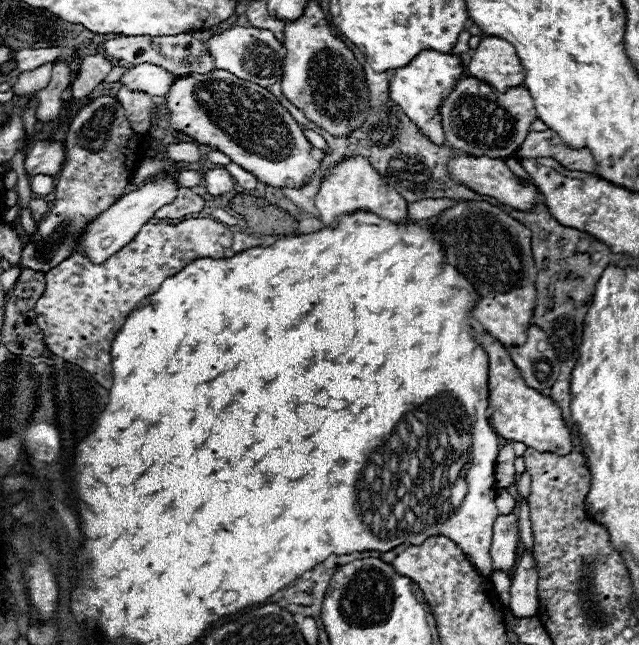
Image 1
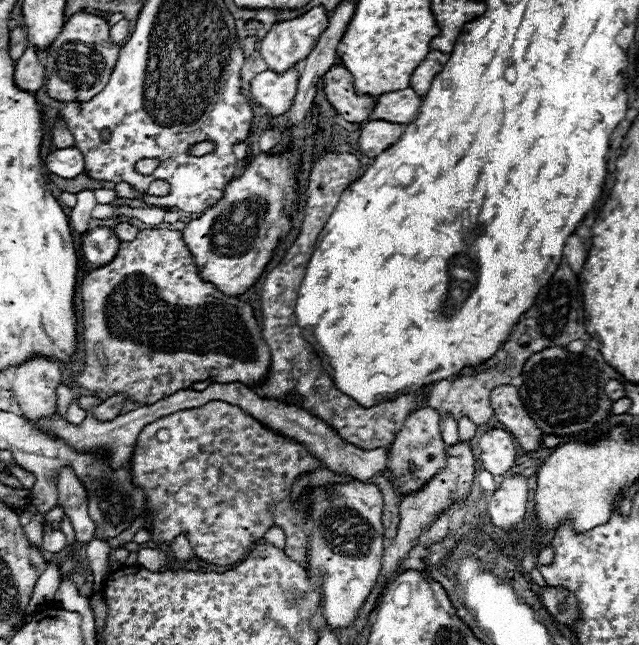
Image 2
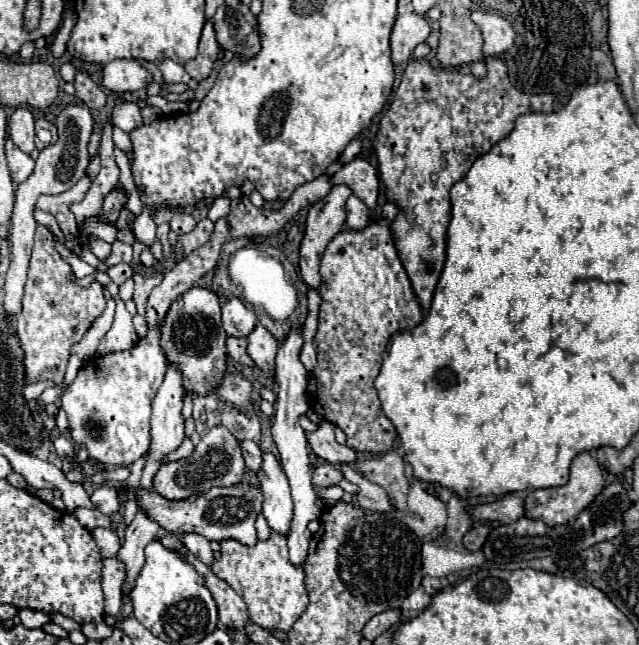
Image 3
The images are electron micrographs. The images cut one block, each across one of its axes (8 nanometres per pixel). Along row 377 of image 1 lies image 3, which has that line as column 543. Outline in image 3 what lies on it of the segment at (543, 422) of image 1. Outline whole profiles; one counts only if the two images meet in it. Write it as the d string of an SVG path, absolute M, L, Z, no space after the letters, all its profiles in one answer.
M580 452L572 464L570 464L570 480L564 486L558 488L544 488L544 490L534 490L526 498L526 516L528 518L538 518L546 522L548 526L554 524L566 524L574 520L604 488L604 470L598 464L598 460L590 452Z

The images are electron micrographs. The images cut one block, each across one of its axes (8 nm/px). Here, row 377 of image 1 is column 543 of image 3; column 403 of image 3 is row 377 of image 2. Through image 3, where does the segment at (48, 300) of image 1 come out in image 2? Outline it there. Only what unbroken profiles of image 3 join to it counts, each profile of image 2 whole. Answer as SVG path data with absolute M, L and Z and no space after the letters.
M140 230L136 240L122 242L112 262L92 270L82 280L78 318L86 364L76 382L100 398L126 394L130 400L154 404L208 378L218 384L240 382L252 386L268 374L270 348L262 340L262 330L252 314L252 306L238 298L228 298L212 284L202 282L178 230Z

